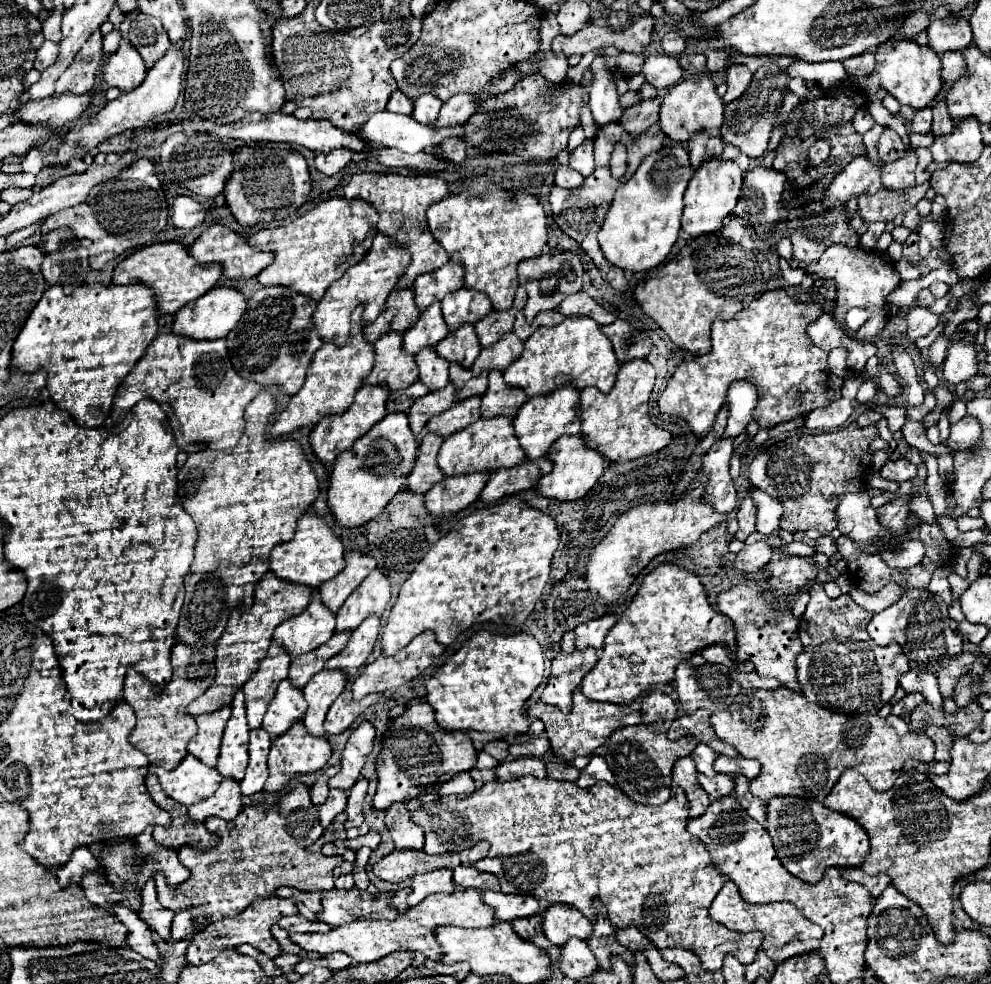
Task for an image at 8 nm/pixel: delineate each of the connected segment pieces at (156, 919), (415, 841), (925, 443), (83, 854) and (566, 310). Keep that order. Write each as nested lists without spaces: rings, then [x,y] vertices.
[[[152,879],[146,881],[146,885],[140,889],[140,897],[142,897],[142,907],[138,911],[138,917],[150,925],[150,929],[154,929],[164,941],[170,939],[170,925],[172,925],[172,917],[174,911],[164,909],[156,897],[156,885]]]
[[[396,803],[386,811],[386,827],[392,835],[396,849],[422,849],[424,831],[410,821],[410,811],[404,803]]]
[[[906,421],[904,427],[902,427],[902,433],[904,433],[904,439],[908,441],[908,445],[916,447],[918,451],[926,451],[926,453],[936,455],[936,457],[940,457],[940,455],[944,455],[944,453],[952,453],[948,447],[936,447],[936,445],[932,445],[932,443],[926,439],[924,427],[922,427],[920,421]]]
[[[76,847],[70,855],[70,859],[56,867],[56,877],[58,877],[58,883],[62,887],[70,885],[70,883],[80,883],[80,877],[86,873],[86,871],[102,871],[100,863],[96,861],[96,857],[86,849],[86,847]]]
[[[578,291],[578,293],[568,295],[568,297],[560,303],[558,311],[560,311],[562,315],[588,315],[588,317],[596,319],[598,325],[608,325],[608,323],[612,323],[612,321],[616,319],[614,313],[606,311],[604,307],[600,307],[600,305],[598,305],[588,293],[584,293],[584,291]]]

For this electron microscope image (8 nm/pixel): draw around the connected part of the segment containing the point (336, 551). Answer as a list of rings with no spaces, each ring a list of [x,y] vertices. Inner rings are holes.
[[[312,511],[298,519],[296,535],[292,541],[278,543],[270,553],[270,571],[292,583],[302,583],[308,587],[320,587],[324,581],[336,577],[344,569],[344,543],[334,535],[330,525],[322,515]]]

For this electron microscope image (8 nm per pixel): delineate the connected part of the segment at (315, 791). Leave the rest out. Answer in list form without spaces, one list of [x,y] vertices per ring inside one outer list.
[[[332,765],[332,767],[328,767],[322,775],[318,775],[316,783],[314,783],[312,789],[310,789],[310,795],[312,795],[312,803],[314,803],[314,805],[322,805],[322,803],[326,801],[326,797],[328,797],[328,779],[330,779],[332,775],[336,775],[338,771],[340,771],[340,765]]]

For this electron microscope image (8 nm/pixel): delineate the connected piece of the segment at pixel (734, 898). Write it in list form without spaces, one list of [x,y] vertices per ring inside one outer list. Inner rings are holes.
[[[732,881],[724,883],[724,887],[716,895],[716,899],[712,901],[712,905],[710,905],[710,917],[714,921],[722,923],[728,929],[734,929],[734,931],[760,931],[764,935],[762,949],[776,963],[780,963],[780,961],[784,961],[788,957],[806,953],[806,951],[818,951],[820,939],[822,939],[822,929],[816,923],[812,923],[810,919],[806,919],[796,909],[796,905],[792,905],[788,901],[782,901],[782,903],[766,903],[766,905],[746,903],[740,897],[738,887]]]

